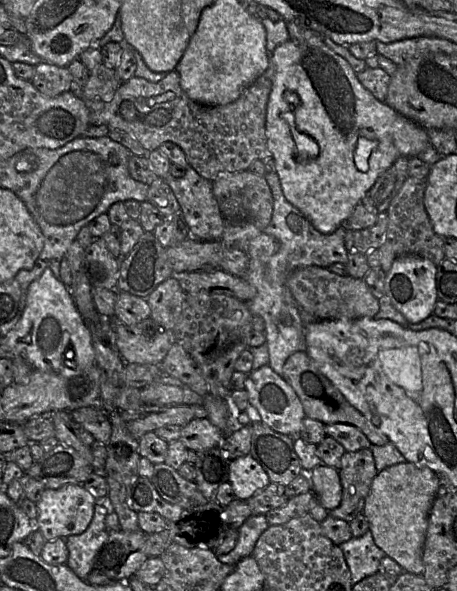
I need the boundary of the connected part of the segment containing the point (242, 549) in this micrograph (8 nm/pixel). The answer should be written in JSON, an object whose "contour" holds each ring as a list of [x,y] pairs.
{"contour":[[[252,514],[238,529],[238,539],[234,549],[224,555],[217,555],[224,564],[235,565],[242,558],[251,556],[260,535],[269,527],[265,515]]]}

